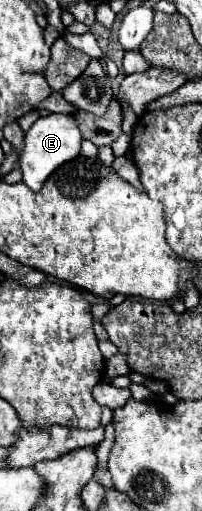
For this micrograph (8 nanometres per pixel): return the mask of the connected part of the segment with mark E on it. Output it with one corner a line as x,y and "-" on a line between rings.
51,113
47,117
39,117
35,125
25,133
25,149
21,153
21,169
23,169
23,183
31,191
39,191
47,177
63,163
75,159
81,151
81,133
75,125
73,115
57,115

